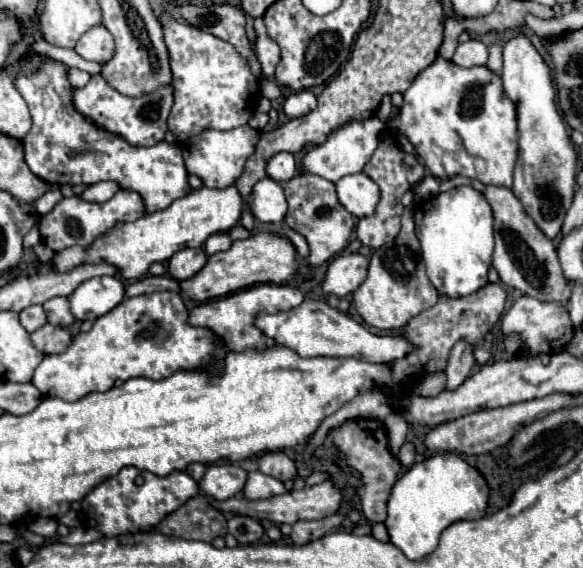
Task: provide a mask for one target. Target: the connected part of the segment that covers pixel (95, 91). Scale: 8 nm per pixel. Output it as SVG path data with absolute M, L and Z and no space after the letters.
M95 74L89 80L87 86L75 90L73 104L85 118L89 118L91 122L95 122L99 128L103 128L107 132L119 134L129 144L133 144L133 146L153 146L153 144L157 144L165 138L167 116L169 116L171 106L173 106L173 86L171 84L169 86L159 86L151 94L131 98L131 96L125 96L125 94L117 92L113 86L109 86L101 74Z

